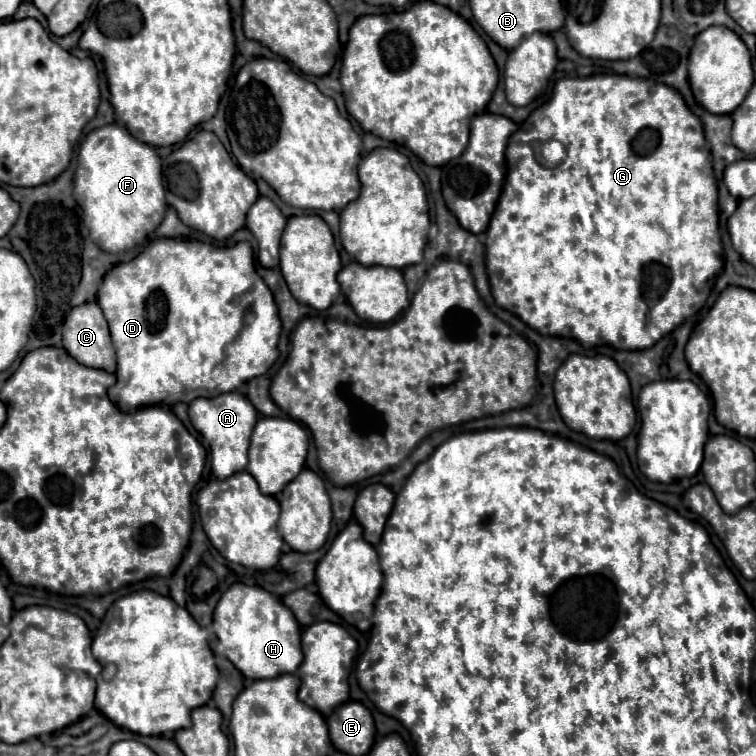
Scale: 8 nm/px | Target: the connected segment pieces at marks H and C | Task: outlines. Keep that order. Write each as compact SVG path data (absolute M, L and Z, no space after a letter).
M242 582L232 584L216 604L214 632L224 648L226 658L246 678L258 680L296 672L298 664L302 664L300 624L296 622L292 610L264 588L246 586Z
M96 300L80 304L70 310L70 314L64 320L64 348L68 350L72 358L76 358L84 366L100 368L106 372L116 372L116 352L112 348L110 328Z

